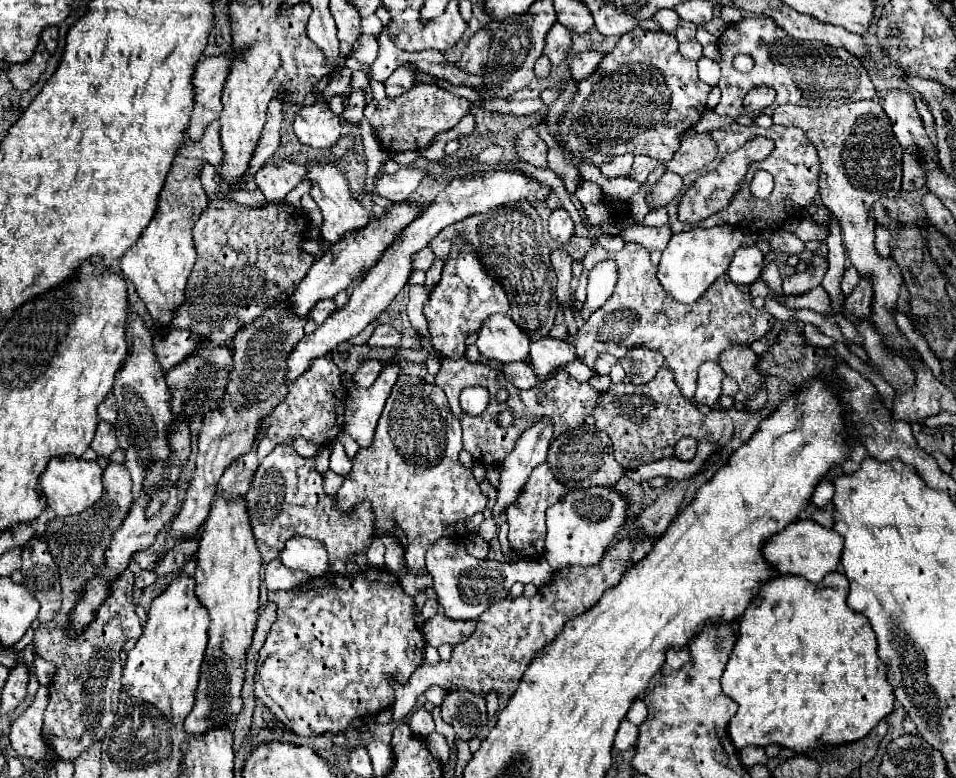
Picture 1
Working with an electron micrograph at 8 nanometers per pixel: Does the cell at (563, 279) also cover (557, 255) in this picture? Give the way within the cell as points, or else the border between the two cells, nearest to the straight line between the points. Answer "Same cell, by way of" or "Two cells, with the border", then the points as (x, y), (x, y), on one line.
Same cell, by way of (564, 265)

